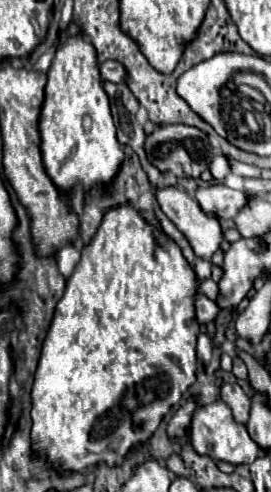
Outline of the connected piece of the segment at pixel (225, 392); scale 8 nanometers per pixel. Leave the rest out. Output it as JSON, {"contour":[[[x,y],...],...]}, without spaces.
{"contour":[[[225,383],[221,387],[221,399],[231,407],[233,417],[239,423],[247,423],[249,409],[251,409],[251,397],[249,397],[249,393],[241,385],[237,385],[237,383],[235,385]]]}

